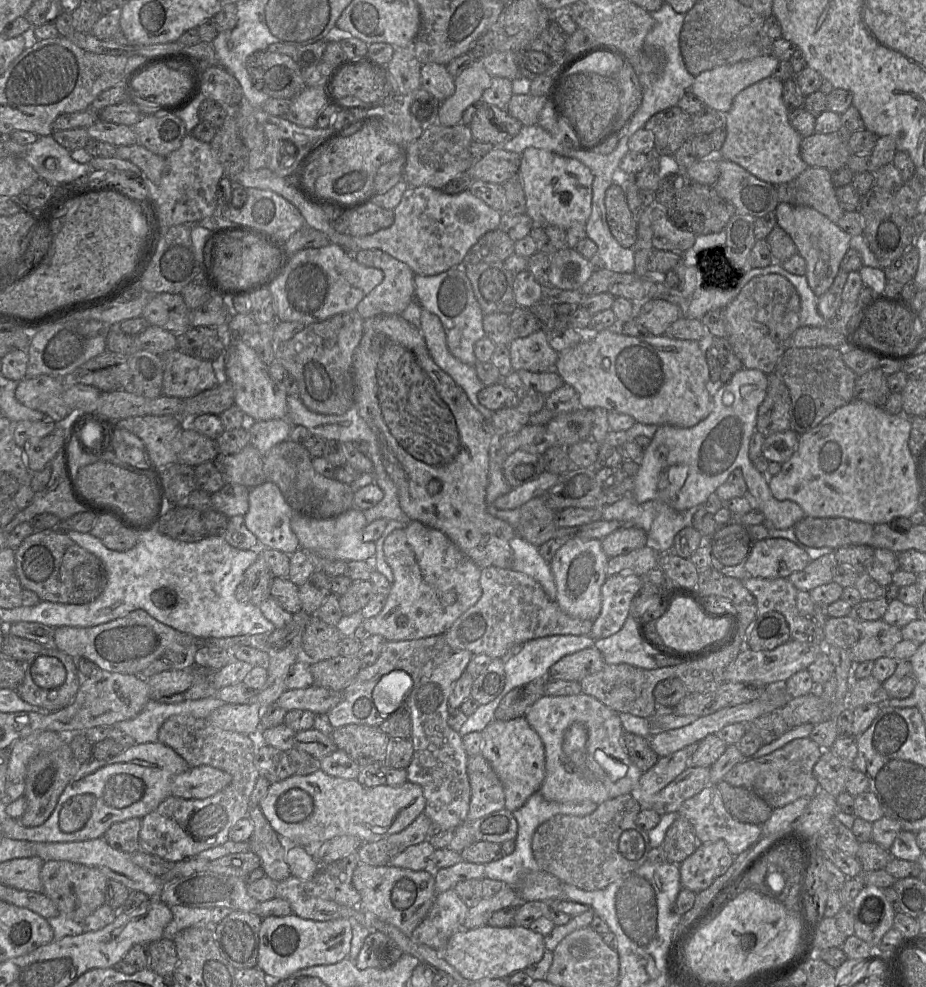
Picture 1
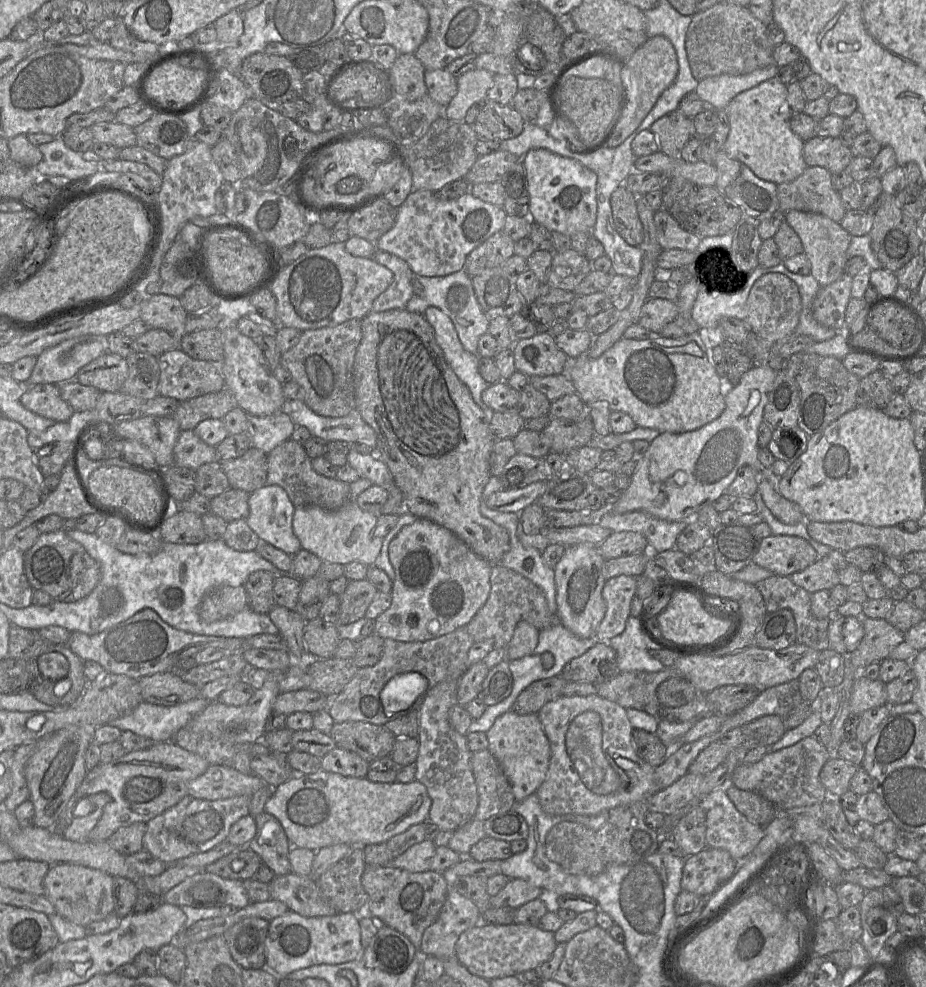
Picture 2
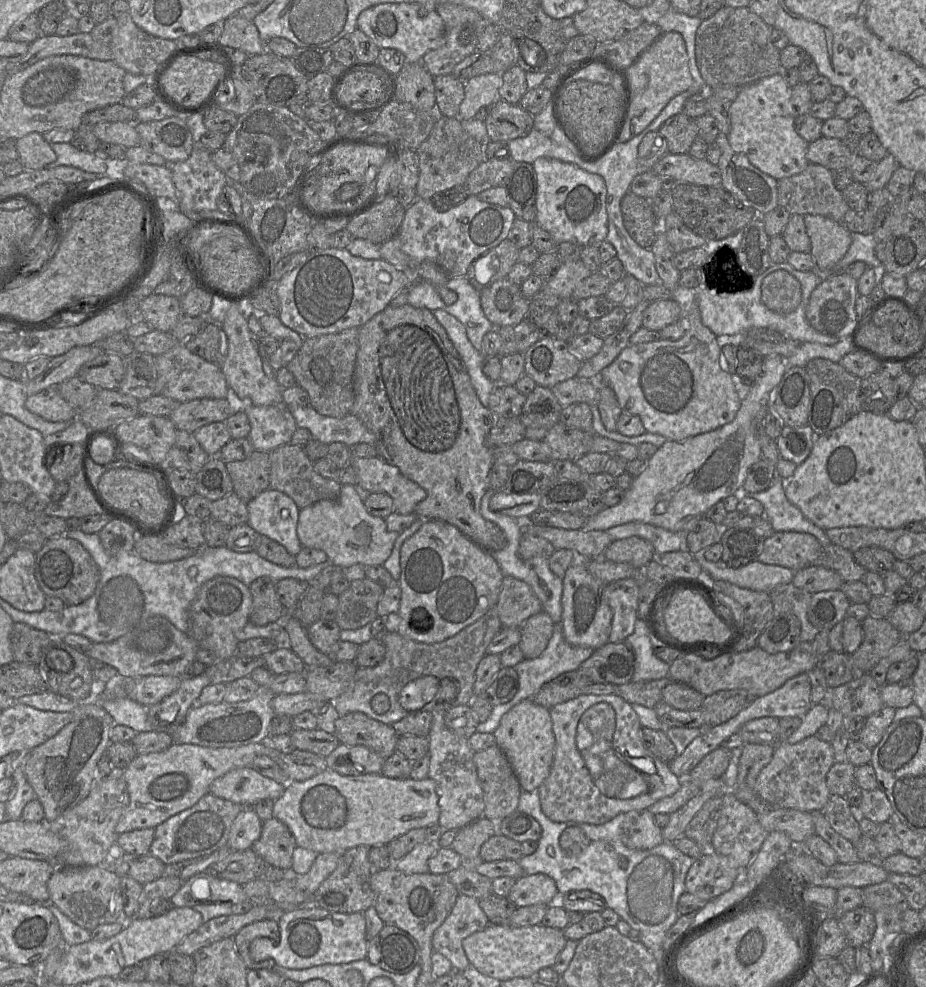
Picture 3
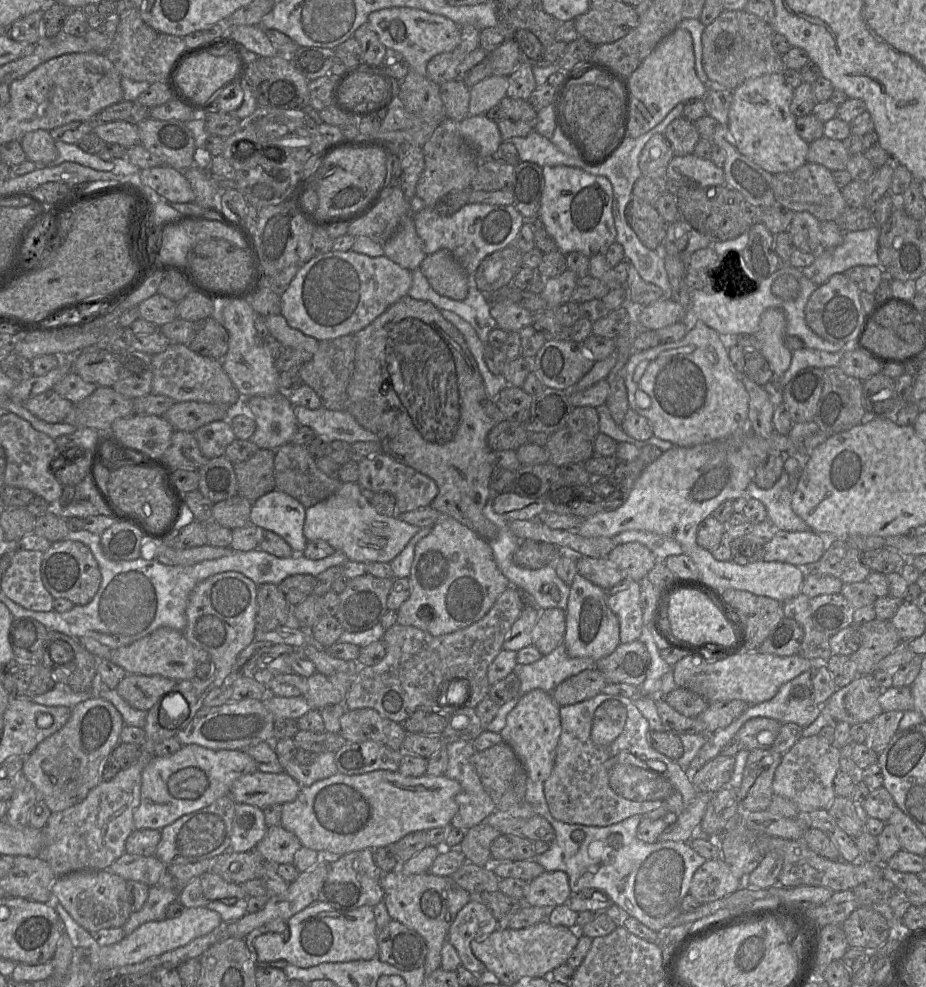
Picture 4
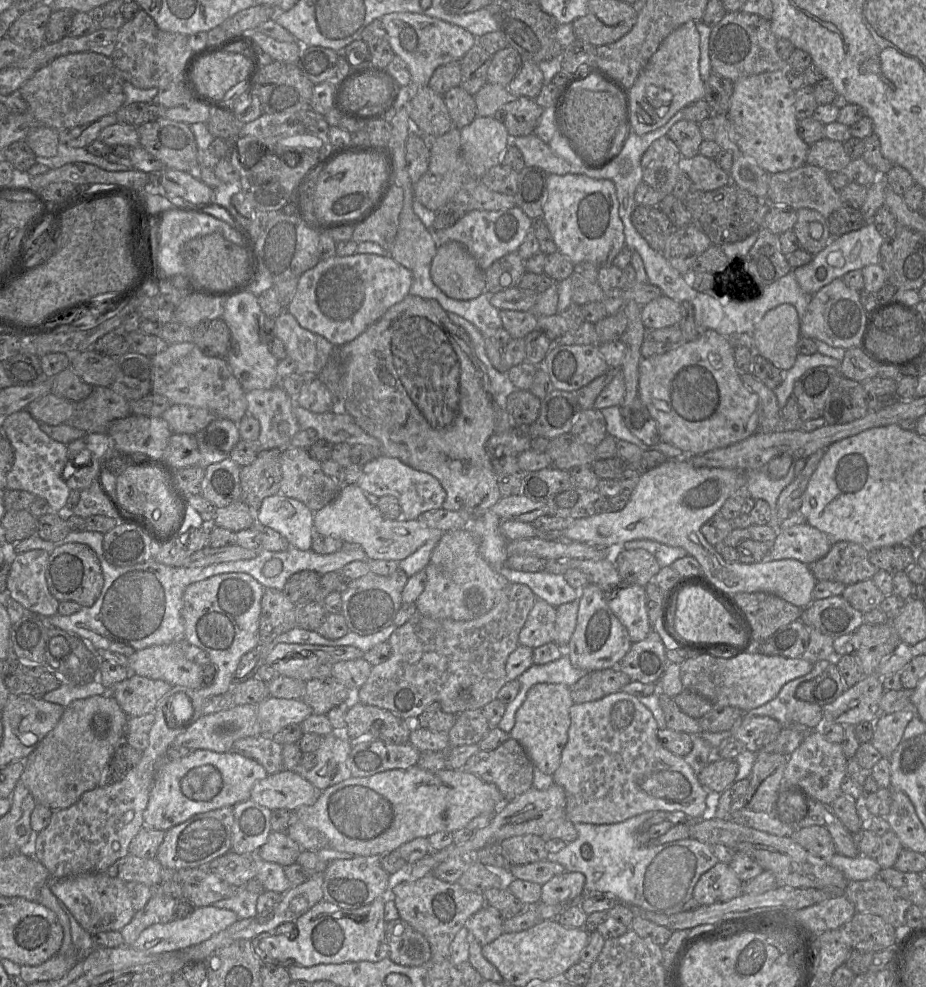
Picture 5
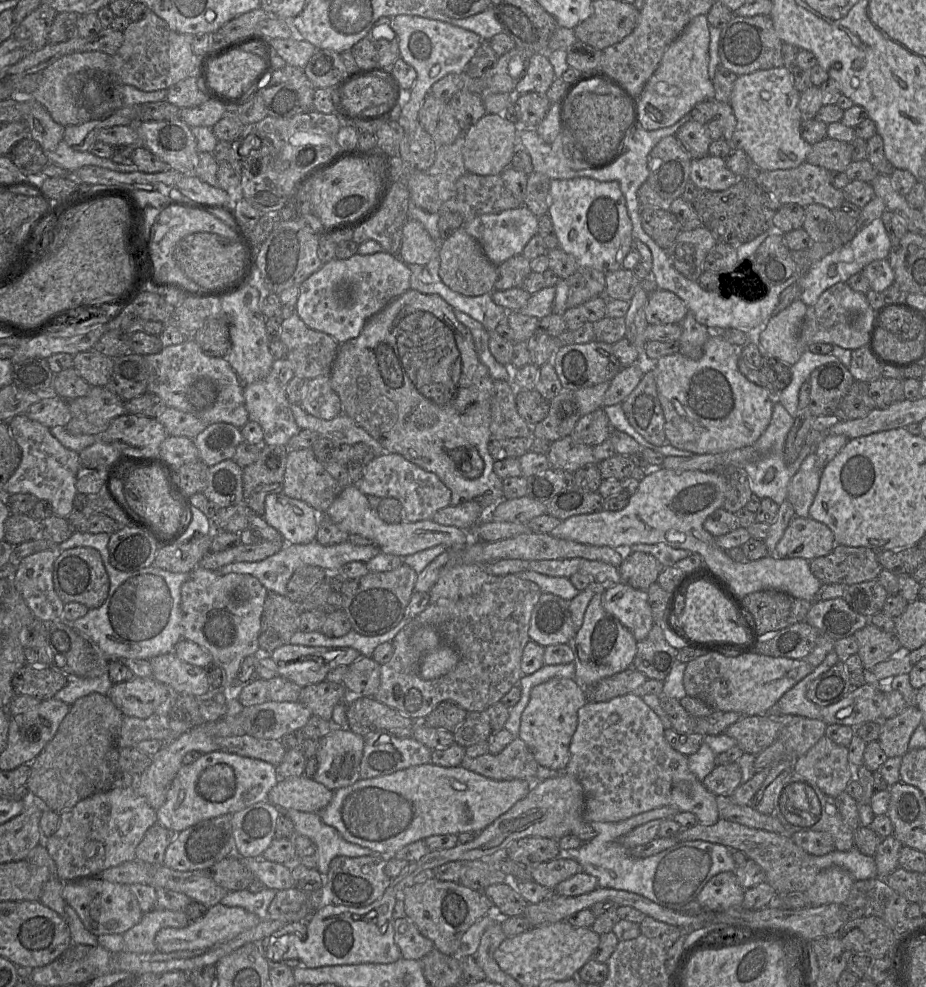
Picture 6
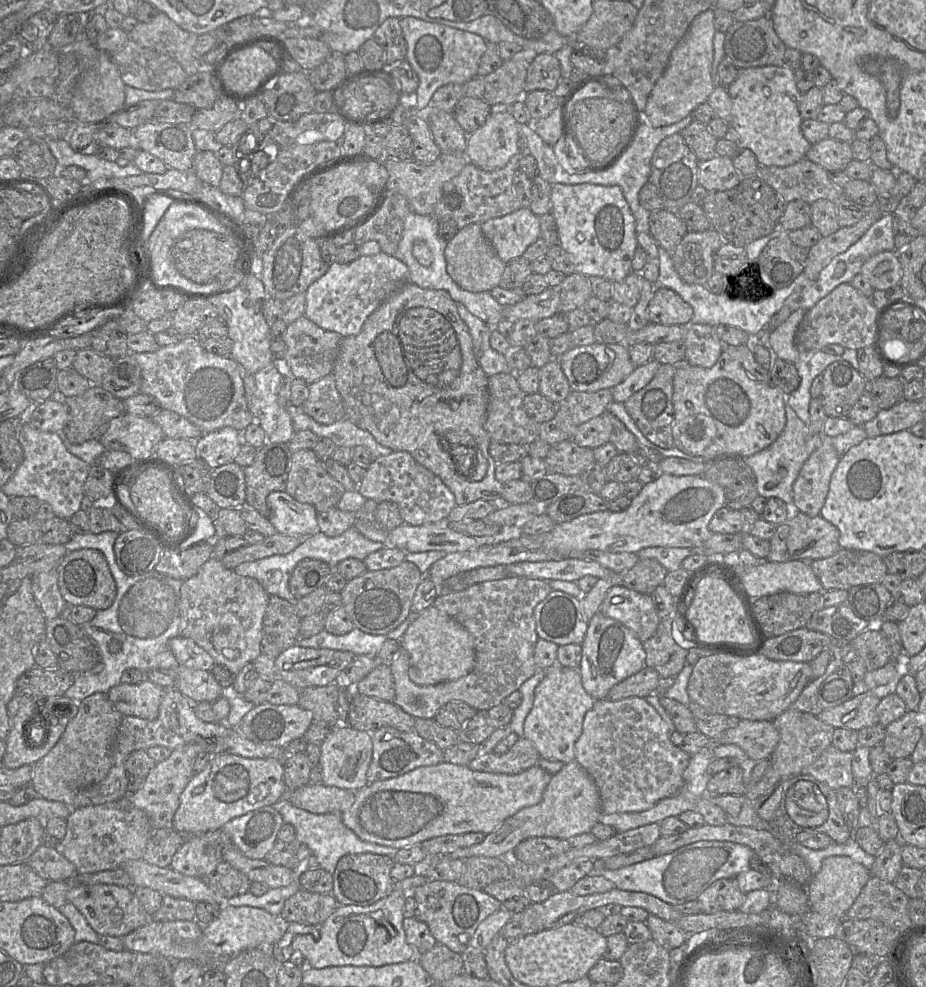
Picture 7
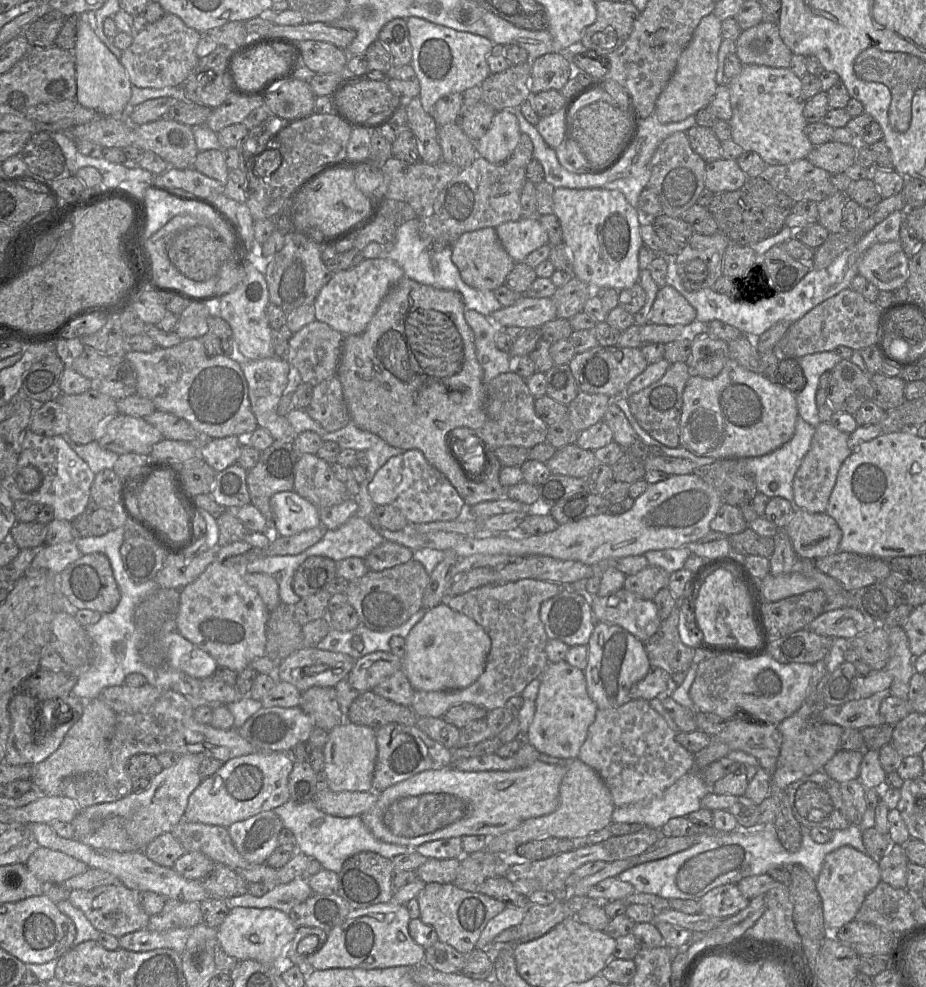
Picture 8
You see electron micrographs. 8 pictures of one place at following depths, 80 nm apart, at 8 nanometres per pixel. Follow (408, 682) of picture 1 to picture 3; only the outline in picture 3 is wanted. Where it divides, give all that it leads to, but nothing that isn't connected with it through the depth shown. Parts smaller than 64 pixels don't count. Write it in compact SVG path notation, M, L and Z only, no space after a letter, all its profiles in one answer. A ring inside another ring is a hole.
M424 676L409 682L399 694L400 705L408 713L432 711L435 705L443 701L438 693L439 683L434 676Z

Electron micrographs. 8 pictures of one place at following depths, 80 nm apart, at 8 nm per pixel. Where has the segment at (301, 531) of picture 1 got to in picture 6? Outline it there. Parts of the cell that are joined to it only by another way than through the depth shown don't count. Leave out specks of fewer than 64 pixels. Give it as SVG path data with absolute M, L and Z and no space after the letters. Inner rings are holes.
M356 485L343 488L325 514L343 531L349 534L359 534L373 541L372 545L379 548L381 553L396 555L401 558L438 545L448 549L463 548L471 542L471 535L464 529L445 526L432 520L417 522L402 521L389 524L383 521L376 509L373 509Z

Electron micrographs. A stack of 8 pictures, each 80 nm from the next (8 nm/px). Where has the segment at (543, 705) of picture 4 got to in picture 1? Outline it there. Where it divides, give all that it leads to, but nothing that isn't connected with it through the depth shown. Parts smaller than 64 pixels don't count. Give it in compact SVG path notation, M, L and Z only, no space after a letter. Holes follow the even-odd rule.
M525 717L509 721L493 720L482 733L481 755L493 768L503 784L505 809L514 812L522 807L529 797L539 791L545 776L545 748L538 733Z

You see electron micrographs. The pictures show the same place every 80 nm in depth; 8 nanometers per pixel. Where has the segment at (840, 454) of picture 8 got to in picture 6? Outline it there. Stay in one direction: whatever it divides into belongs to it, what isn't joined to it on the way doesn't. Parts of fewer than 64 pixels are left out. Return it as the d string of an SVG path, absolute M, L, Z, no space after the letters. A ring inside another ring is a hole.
M811 452L802 462L788 486L787 499L797 517L809 517L809 509L817 494L823 468L821 461Z

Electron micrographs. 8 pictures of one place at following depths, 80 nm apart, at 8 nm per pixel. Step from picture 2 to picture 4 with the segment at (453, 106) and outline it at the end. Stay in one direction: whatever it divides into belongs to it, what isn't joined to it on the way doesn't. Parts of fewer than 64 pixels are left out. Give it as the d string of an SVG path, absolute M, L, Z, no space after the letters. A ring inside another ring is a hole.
M491 75L470 87L469 115L486 114L507 97L508 77Z

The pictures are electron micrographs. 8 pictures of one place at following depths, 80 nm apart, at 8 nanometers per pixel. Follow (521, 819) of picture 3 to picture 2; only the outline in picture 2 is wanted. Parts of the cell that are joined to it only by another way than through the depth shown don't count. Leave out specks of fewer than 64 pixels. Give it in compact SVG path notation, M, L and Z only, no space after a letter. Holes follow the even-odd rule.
M513 809L491 816L483 821L483 827L486 837L509 843L520 839L526 840L529 834L526 820Z

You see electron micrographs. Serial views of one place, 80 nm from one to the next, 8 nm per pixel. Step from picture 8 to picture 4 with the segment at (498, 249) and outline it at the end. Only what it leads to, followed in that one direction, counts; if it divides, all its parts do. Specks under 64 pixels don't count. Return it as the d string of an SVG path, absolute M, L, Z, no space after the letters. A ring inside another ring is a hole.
M448 250L426 255L419 270L440 295L456 301L464 300L469 290L469 275Z

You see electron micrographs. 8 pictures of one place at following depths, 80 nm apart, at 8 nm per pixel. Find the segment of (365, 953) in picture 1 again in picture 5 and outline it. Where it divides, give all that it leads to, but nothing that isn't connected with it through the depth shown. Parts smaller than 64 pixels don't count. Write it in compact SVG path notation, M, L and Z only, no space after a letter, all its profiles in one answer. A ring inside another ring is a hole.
M402 919L386 923L385 940L389 948L388 958L398 965L427 966L431 961L428 941Z

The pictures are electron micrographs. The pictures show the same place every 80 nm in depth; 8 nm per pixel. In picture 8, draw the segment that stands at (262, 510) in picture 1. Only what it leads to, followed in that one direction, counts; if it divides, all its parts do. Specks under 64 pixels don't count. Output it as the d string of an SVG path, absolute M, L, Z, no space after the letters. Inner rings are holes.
M282 491L270 498L273 535L291 536L320 524L319 509L295 491Z

